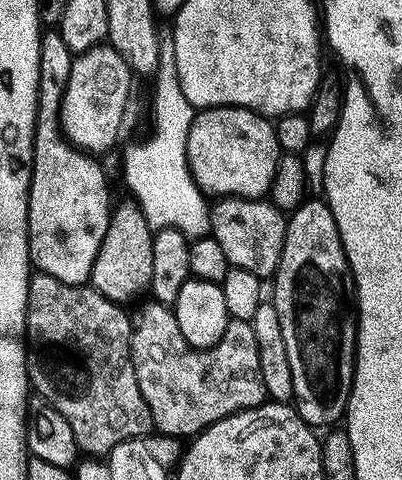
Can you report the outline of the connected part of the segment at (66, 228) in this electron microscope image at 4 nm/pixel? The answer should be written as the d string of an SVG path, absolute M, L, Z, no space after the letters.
M48 30L40 41L40 97L38 98L38 122L36 123L36 149L32 159L32 185L28 199L28 237L30 238L30 254L32 263L43 275L58 278L58 282L66 282L71 288L87 285L92 279L95 262L99 251L106 241L110 230L114 201L108 189L110 177L104 171L103 163L87 152L81 152L68 141L62 131L62 102L66 98L66 86L70 86L70 70L74 70L76 56L66 46L66 38L62 38L59 30Z

